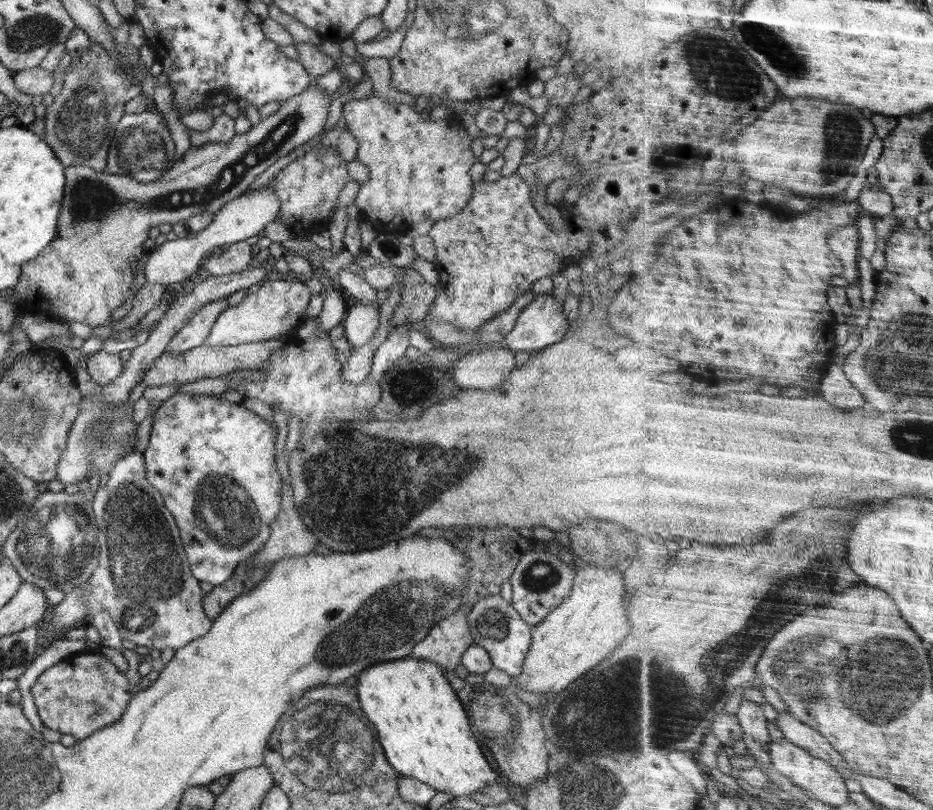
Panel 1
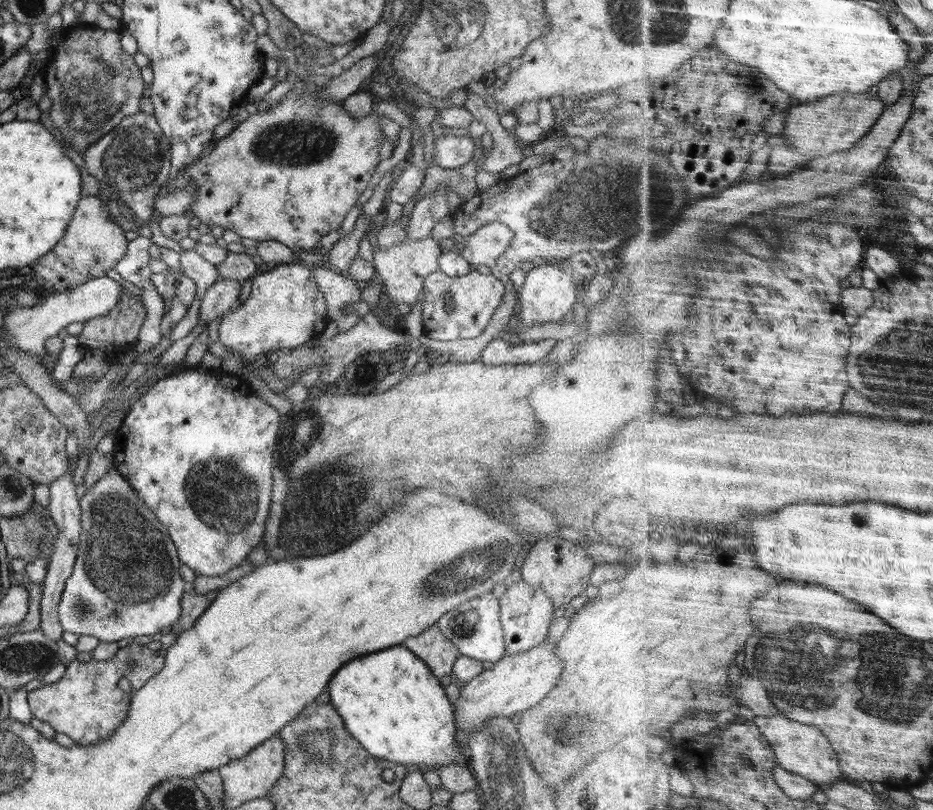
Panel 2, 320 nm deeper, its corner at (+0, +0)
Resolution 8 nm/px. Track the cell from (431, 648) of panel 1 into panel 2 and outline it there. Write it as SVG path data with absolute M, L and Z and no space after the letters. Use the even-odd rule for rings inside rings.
M437 624L402 642L415 656L426 663L429 671L439 679L452 676L455 660L461 655L459 650L440 632Z

